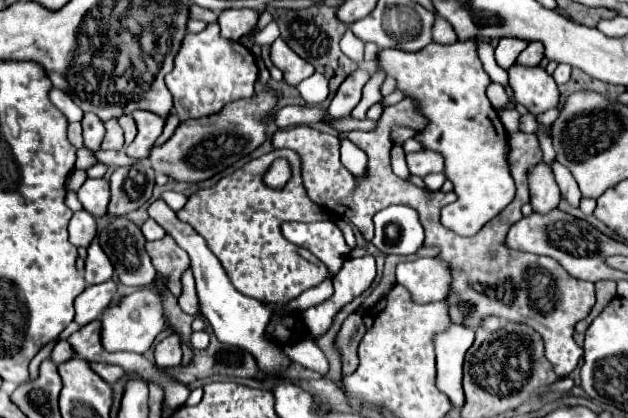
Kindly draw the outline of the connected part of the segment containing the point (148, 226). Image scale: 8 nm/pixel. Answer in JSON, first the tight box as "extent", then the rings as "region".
{"extent":[141,219,165,241],"region":[[[147,219],[143,225],[141,225],[141,231],[145,235],[147,241],[155,241],[155,239],[163,239],[165,237],[165,231],[153,221],[153,219]]]}

